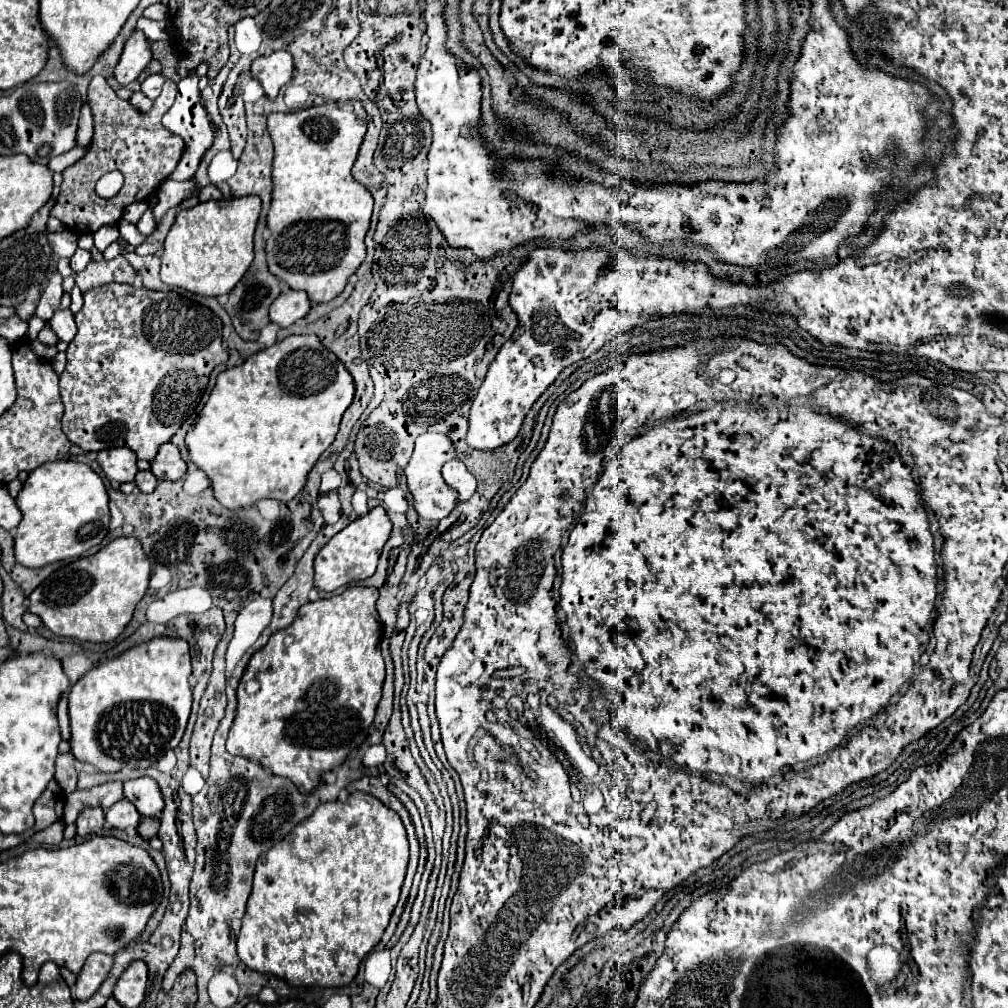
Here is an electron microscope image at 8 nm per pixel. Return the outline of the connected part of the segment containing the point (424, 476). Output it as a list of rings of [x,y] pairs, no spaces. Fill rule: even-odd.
[[[421,434],[415,440],[415,450],[405,468],[405,476],[407,476],[409,492],[413,494],[413,506],[421,518],[441,520],[449,516],[451,510],[455,508],[457,492],[449,488],[441,476],[441,466],[453,458],[455,458],[455,448],[453,448],[453,442],[449,442],[445,434]]]

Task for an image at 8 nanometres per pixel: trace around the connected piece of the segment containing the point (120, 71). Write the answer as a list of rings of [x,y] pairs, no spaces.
[[[135,30],[123,48],[119,64],[115,66],[115,80],[121,86],[127,86],[129,82],[137,80],[137,76],[145,70],[145,66],[151,60],[153,60],[153,54],[151,54],[149,40],[141,30]]]

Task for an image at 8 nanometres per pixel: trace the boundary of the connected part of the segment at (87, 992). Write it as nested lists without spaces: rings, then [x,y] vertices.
[[[93,952],[87,960],[85,966],[81,968],[81,972],[77,974],[77,984],[75,984],[75,998],[77,1000],[87,1000],[91,998],[91,994],[95,994],[101,986],[101,982],[105,980],[105,976],[109,974],[113,964],[113,956],[109,954],[101,954],[101,952]]]

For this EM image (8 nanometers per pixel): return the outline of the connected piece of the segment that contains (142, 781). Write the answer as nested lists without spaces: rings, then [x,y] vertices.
[[[141,776],[125,782],[125,798],[135,804],[139,814],[157,818],[163,810],[163,796],[155,780]]]

